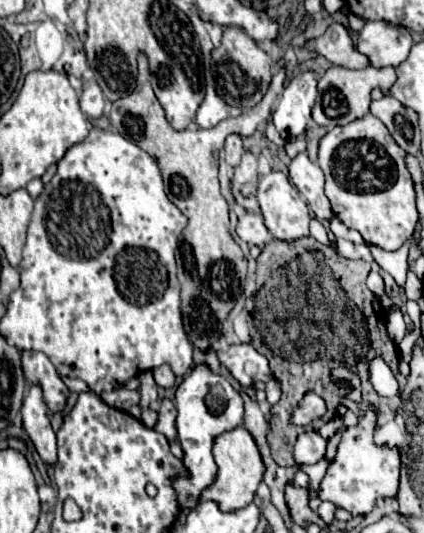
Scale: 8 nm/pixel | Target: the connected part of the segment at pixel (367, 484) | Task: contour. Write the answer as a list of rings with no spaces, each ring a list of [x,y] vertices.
[[[369,405],[367,413],[359,419],[355,427],[347,427],[343,439],[337,447],[335,459],[329,463],[329,469],[319,485],[319,499],[331,501],[337,507],[347,509],[353,515],[371,513],[377,499],[395,497],[399,489],[399,471],[401,471],[401,453],[397,447],[377,445],[373,441],[377,427],[377,409]]]

